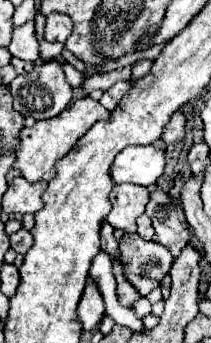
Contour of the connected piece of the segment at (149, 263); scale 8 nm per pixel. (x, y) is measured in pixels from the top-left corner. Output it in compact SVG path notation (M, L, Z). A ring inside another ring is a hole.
M139 234L123 236L123 268L125 278L137 290L151 292L169 274L173 256L163 244L143 240Z

